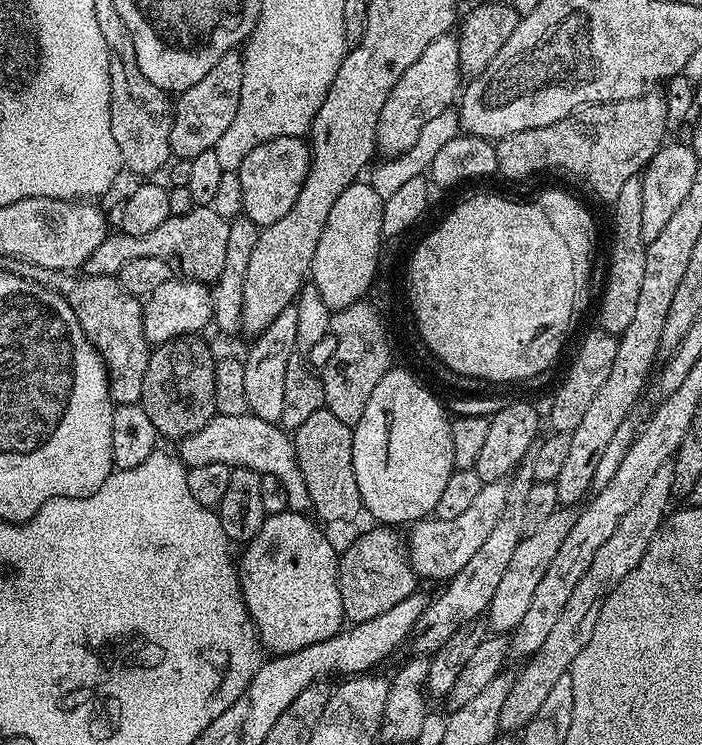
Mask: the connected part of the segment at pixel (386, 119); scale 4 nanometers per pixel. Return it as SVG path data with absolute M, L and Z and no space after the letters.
M449 34L434 38L434 42L430 42L430 46L426 46L422 55L406 70L406 74L394 82L394 90L390 90L390 98L386 98L386 106L382 106L382 114L378 118L377 149L381 153L385 152L383 155L388 158L408 151L417 141L426 122L437 118L457 103L461 88L462 73L456 36Z

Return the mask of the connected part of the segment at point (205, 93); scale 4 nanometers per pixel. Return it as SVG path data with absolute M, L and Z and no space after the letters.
M233 50L222 54L210 74L194 82L194 86L175 97L172 109L172 125L170 126L170 150L175 159L193 160L198 154L211 152L216 147L218 138L226 134L230 122L238 114L238 98L242 90L243 55Z

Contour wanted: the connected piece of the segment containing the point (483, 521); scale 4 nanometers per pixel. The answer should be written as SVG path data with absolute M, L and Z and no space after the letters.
M504 480L490 482L482 486L482 491L478 494L478 499L472 503L468 509L458 518L453 520L438 520L435 518L425 518L411 525L406 536L406 547L408 549L408 559L412 561L412 568L416 571L417 577L428 580L440 580L447 582L451 580L470 558L482 547L482 542L486 542L490 530L498 523L498 518L502 518L502 510L506 506L506 494L508 485Z

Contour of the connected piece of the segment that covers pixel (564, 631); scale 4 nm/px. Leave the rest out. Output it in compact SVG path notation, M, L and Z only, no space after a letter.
M671 463L658 466L658 471L650 477L650 483L638 497L638 502L626 512L622 522L618 522L614 534L610 534L610 538L602 542L602 546L598 548L598 554L594 554L594 562L590 562L586 574L582 574L578 586L574 586L574 594L570 594L570 599L566 602L558 623L546 637L546 642L542 642L536 655L523 665L524 670L519 675L515 675L512 689L506 698L506 706L500 715L501 729L524 729L530 722L530 718L538 714L543 700L547 698L551 688L558 683L558 678L569 675L574 658L582 654L582 646L586 646L590 638L594 638L594 626L598 626L598 614L602 610L605 598L628 577L630 570L634 570L638 562L642 562L642 554L646 554L650 542L656 537L656 531L669 511L668 503L673 503L673 486L674 470Z

